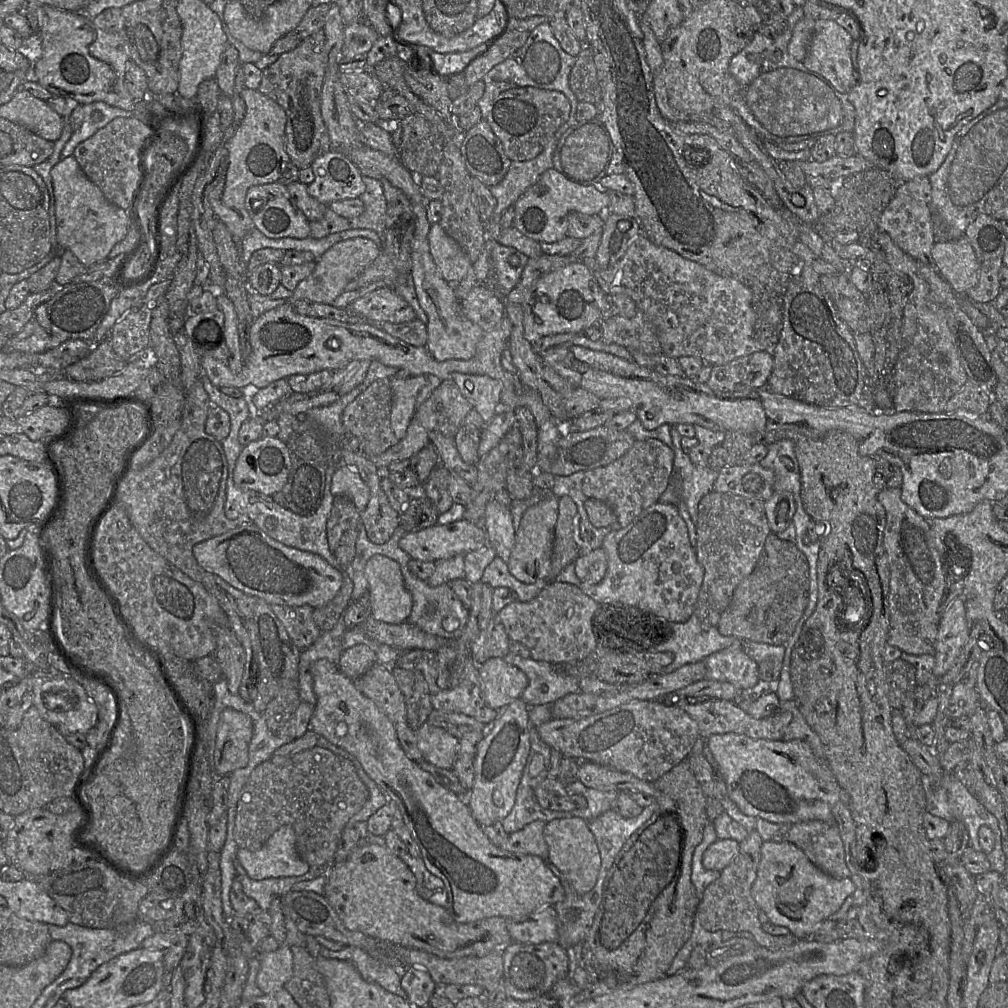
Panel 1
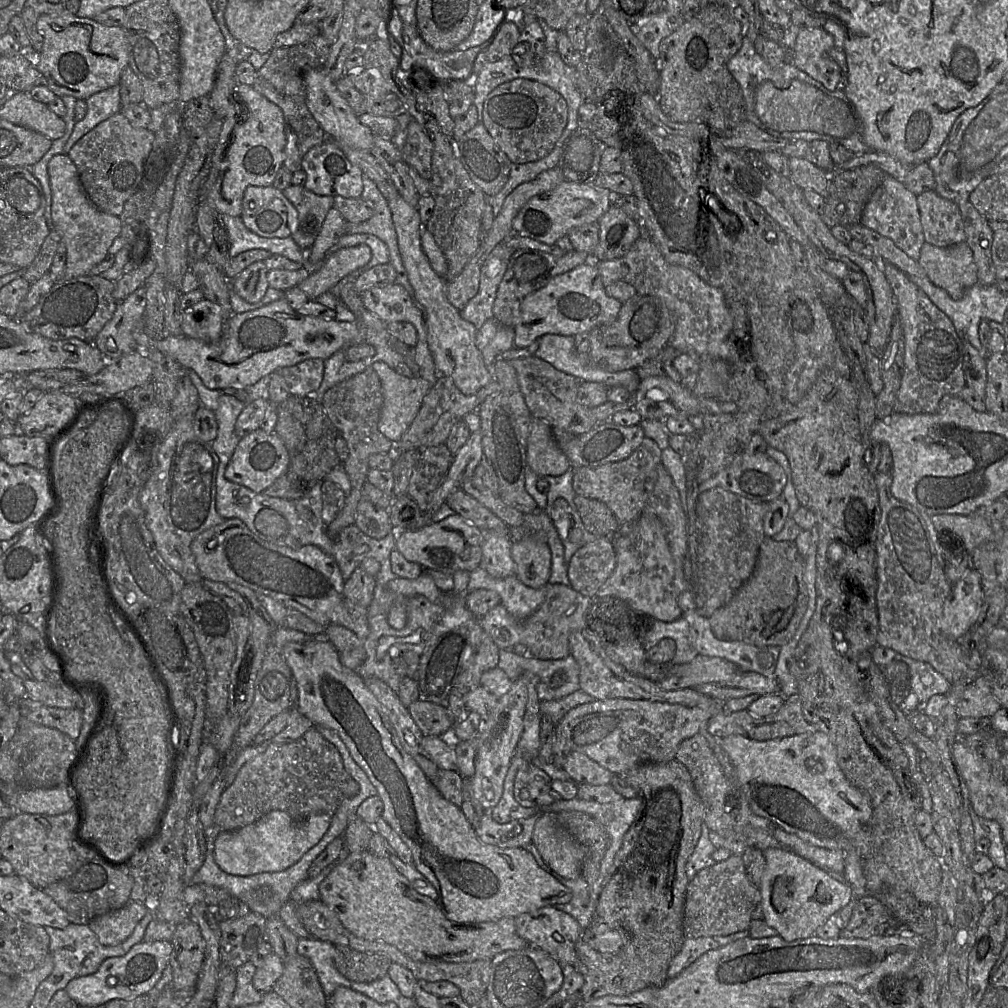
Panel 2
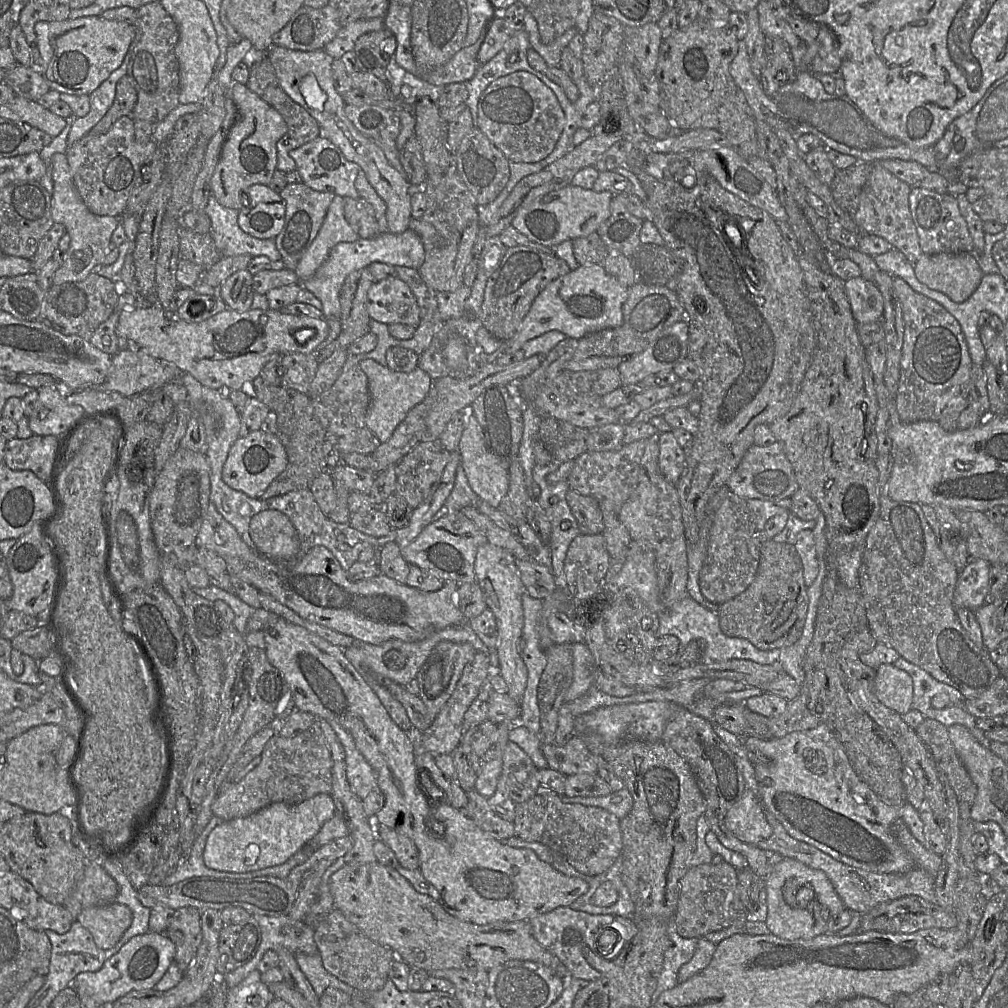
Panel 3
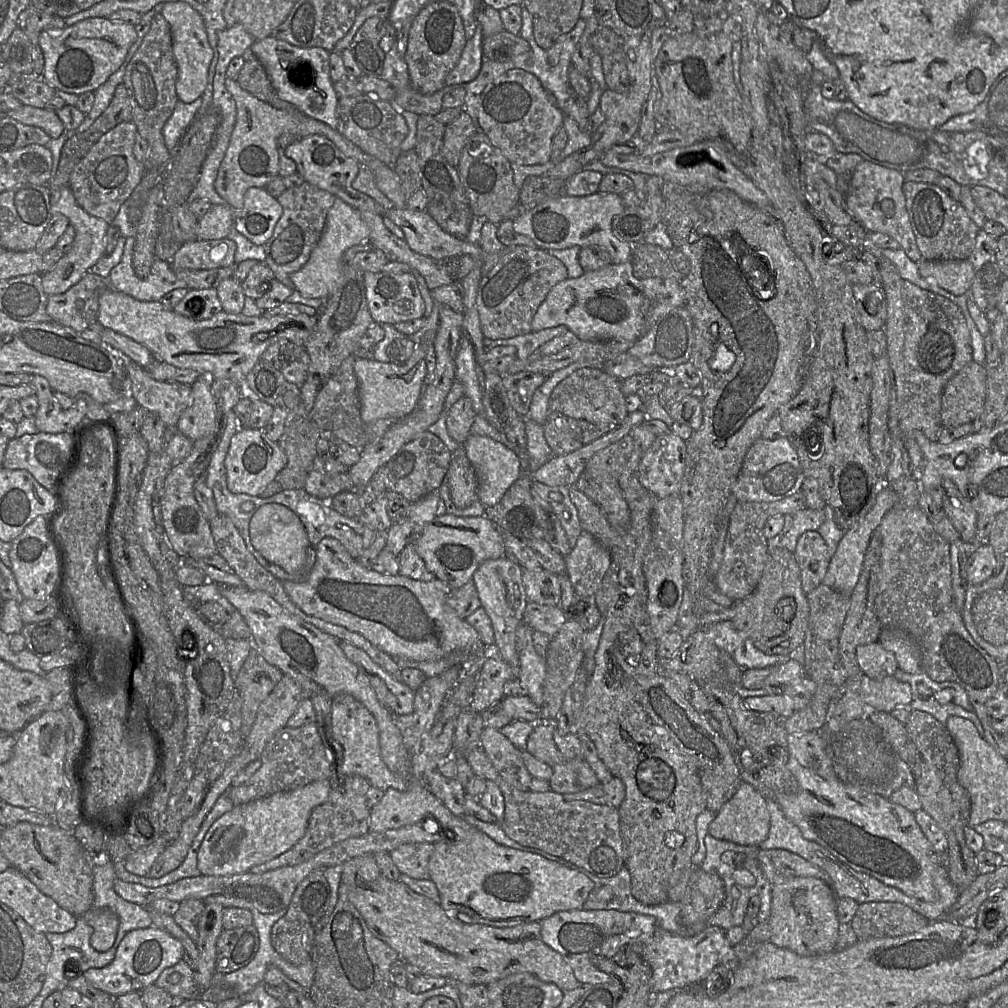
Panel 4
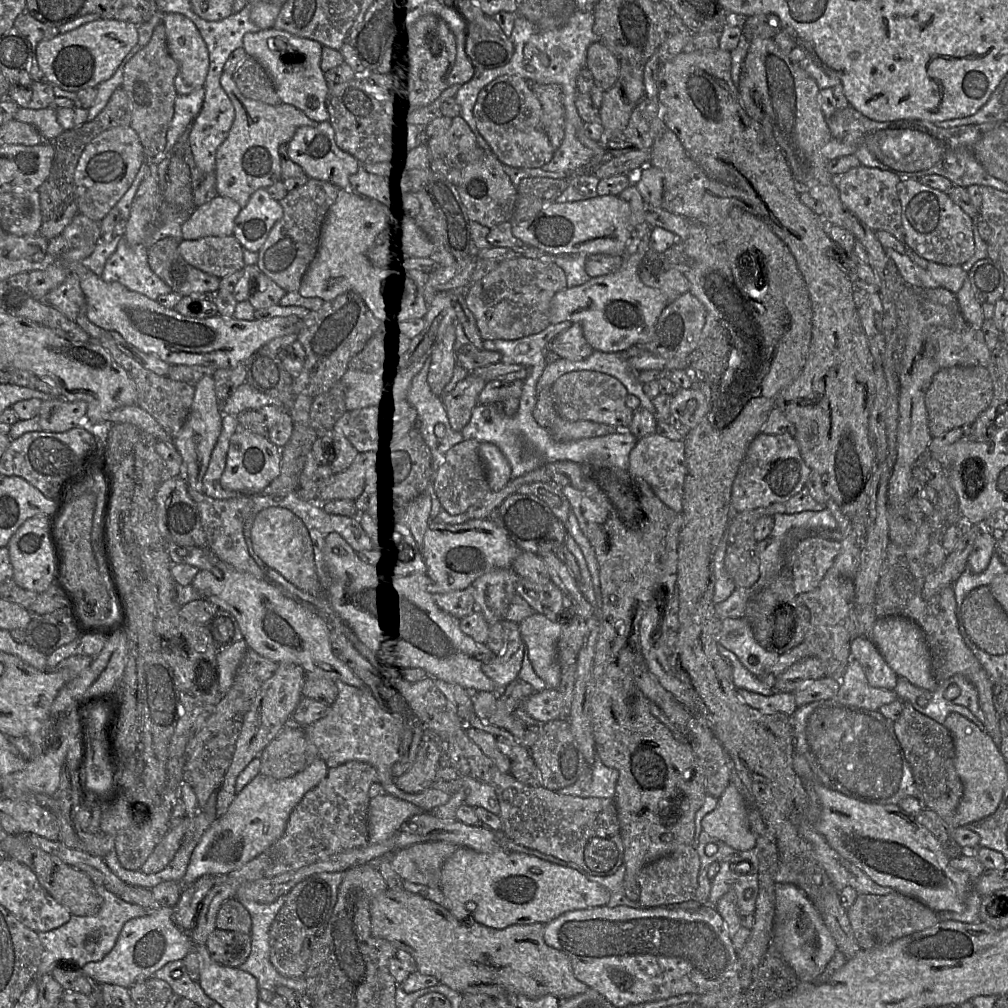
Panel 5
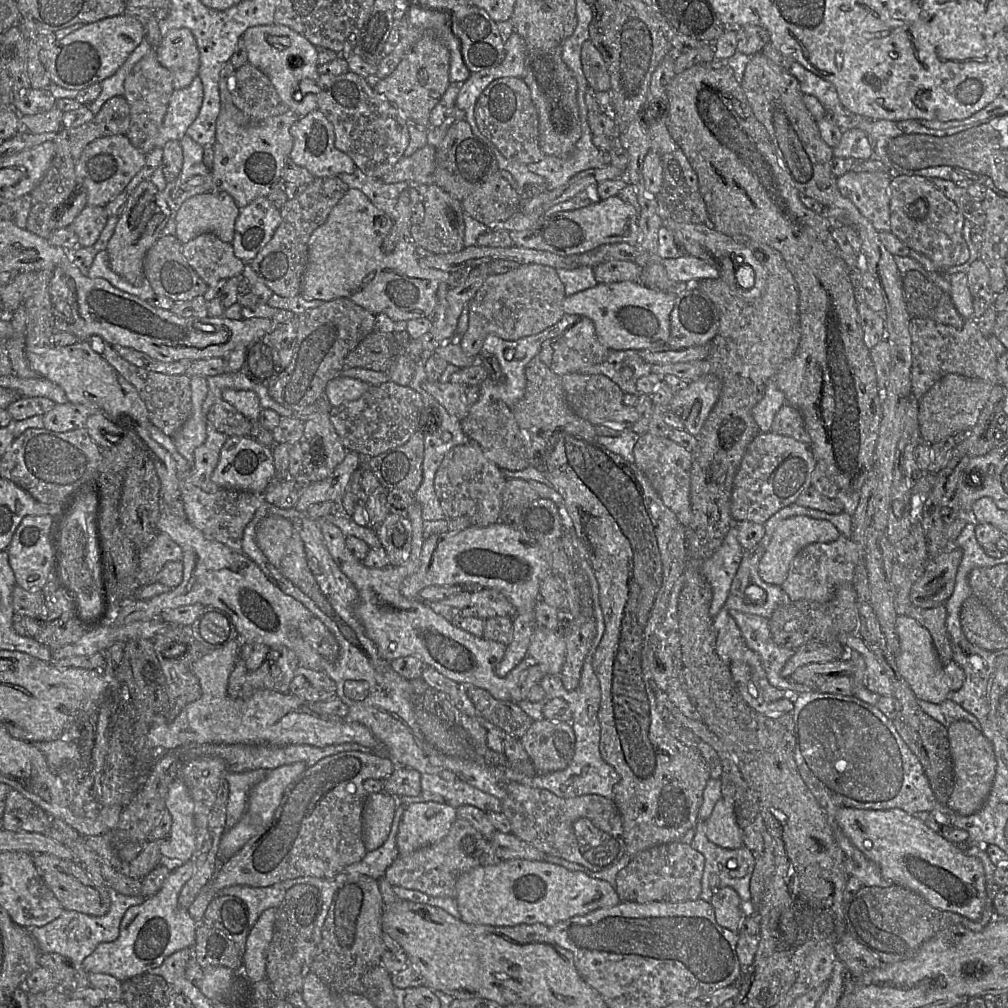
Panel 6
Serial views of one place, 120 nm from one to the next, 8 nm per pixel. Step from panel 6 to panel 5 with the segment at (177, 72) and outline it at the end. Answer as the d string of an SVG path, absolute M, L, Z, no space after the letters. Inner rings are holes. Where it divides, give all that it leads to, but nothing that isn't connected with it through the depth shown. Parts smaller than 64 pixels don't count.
M180 13L163 14L163 23L168 51L179 64L179 72L174 81L177 94L187 95L203 88L209 69L209 52L198 28L192 20Z

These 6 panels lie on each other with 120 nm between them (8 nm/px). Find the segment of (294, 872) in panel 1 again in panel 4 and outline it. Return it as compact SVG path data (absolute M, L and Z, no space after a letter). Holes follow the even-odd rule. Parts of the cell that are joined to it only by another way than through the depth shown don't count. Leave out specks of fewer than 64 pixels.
M319 780L303 787L272 794L246 804L235 805L209 828L198 850L197 867L202 875L225 876L246 873L253 866L263 864L283 854L305 834L312 810L323 804L331 791L329 780Z

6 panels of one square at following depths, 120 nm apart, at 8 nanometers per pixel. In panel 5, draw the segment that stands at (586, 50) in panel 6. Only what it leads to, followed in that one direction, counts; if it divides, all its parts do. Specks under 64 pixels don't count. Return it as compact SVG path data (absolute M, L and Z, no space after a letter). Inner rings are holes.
M600 41L587 49L586 67L591 71L595 86L604 92L612 88L619 77L620 63L617 57Z

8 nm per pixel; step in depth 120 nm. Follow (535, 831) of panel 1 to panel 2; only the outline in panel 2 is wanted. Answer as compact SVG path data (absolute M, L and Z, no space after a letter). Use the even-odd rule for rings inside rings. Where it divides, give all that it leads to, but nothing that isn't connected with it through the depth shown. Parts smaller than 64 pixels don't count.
M486 810L477 827L474 827L479 840L500 848L525 848L532 843L533 831L538 816L513 820L505 824L497 823Z

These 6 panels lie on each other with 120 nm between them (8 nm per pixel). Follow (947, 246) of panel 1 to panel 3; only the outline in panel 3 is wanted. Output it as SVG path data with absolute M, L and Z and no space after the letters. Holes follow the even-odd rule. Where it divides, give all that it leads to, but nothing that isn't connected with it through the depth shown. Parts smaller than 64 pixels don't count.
M922 252L914 262L914 271L919 281L957 303L967 300L984 276L973 252Z

